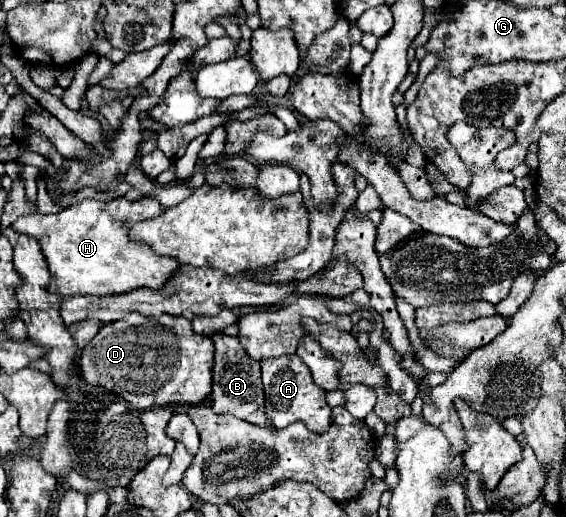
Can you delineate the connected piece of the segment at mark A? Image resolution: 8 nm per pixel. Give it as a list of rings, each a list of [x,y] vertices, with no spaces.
[[[284,355],[276,359],[264,359],[262,361],[262,383],[266,393],[266,417],[276,427],[282,429],[294,421],[302,421],[310,431],[324,433],[328,425],[332,423],[330,417],[330,405],[326,403],[326,391],[316,387],[308,367],[300,361],[298,355]]]

